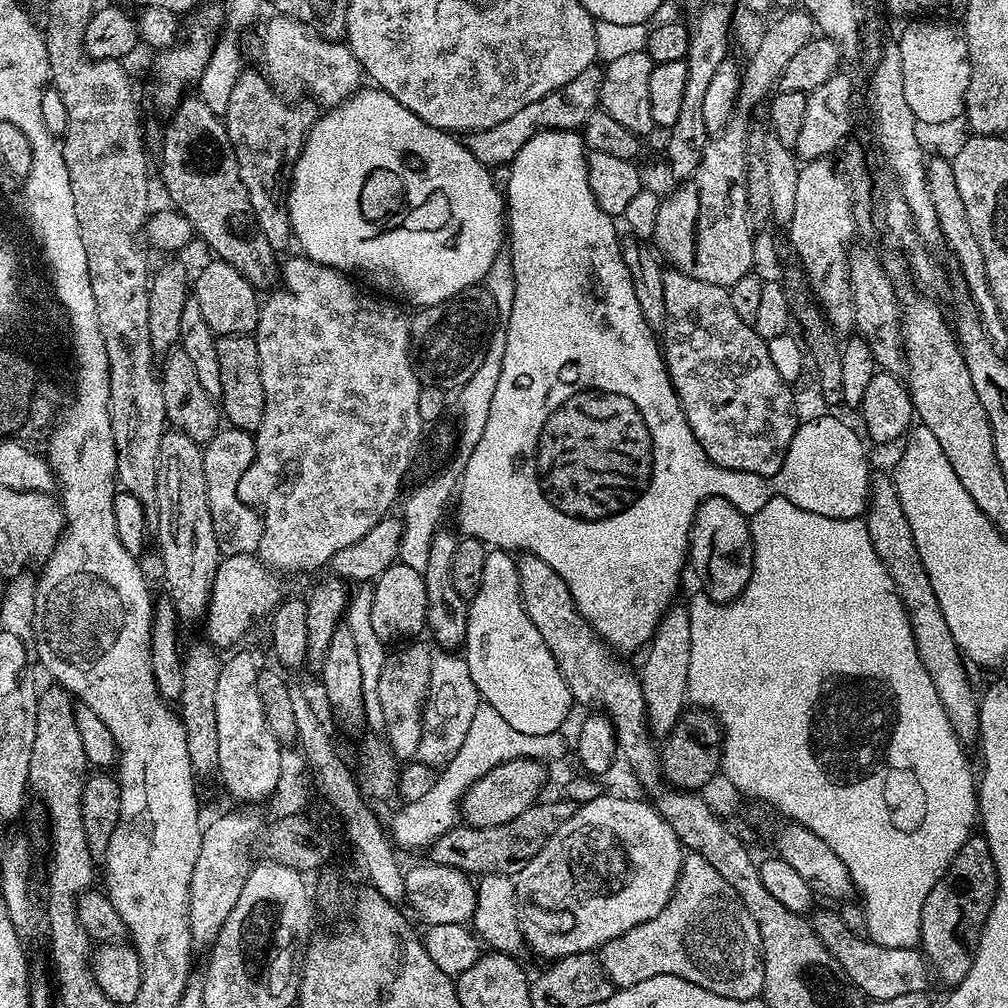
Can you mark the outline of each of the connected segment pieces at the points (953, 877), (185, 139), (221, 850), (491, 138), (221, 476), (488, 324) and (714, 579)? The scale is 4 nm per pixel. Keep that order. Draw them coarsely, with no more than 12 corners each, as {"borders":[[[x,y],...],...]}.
{"borders":[[[973,834],[922,906],[919,951],[948,986],[970,974],[996,897]],[[181,99],[160,180],[195,235],[258,292],[282,270],[255,231],[221,117]],[[255,811],[207,821],[190,878],[193,945],[210,946],[252,872]],[[582,70],[506,122],[469,131],[478,162],[508,166],[546,130],[575,132],[597,111],[604,74]],[[221,427],[203,445],[214,538],[224,556],[259,553],[264,521],[238,498],[253,433]],[[484,286],[419,309],[421,385],[459,390],[498,327]],[[707,496],[688,535],[703,595],[726,604],[752,573],[752,525]]]}

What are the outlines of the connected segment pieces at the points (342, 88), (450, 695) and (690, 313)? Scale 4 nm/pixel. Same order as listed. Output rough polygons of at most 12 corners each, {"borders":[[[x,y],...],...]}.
{"borders":[[[272,14],[255,67],[277,92],[335,106],[361,87],[347,43]],[[452,650],[432,658],[415,759],[458,754],[480,691]],[[668,270],[664,366],[720,468],[769,478],[798,417],[728,289]]]}

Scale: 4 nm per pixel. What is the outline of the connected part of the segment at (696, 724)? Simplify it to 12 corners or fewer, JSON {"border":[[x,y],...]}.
{"border":[[703,708],[659,749],[665,781],[699,793],[721,771],[724,733]]}

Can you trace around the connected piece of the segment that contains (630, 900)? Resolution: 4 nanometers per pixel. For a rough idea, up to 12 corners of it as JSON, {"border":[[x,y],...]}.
{"border":[[596,796],[520,871],[548,962],[654,918],[684,845],[649,801]]}

